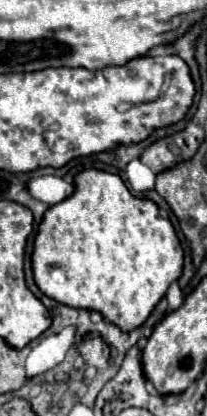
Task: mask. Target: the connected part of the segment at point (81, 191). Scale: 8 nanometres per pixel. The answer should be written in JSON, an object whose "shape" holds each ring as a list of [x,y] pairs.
{"shape":[[[87,169],[75,179],[75,193],[49,207],[35,237],[33,275],[37,287],[57,303],[99,311],[121,331],[131,331],[145,323],[155,305],[165,297],[169,285],[181,277],[183,249],[169,219],[161,217],[159,207],[149,199],[131,195],[119,175]]]}

